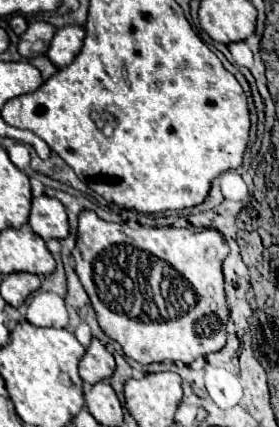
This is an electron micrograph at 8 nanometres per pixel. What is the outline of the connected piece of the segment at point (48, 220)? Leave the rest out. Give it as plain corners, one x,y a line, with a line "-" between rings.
45,194
33,198
29,226
43,240
49,240
49,238
61,240
69,234
69,224
67,224
67,214
63,204
57,198
51,198

